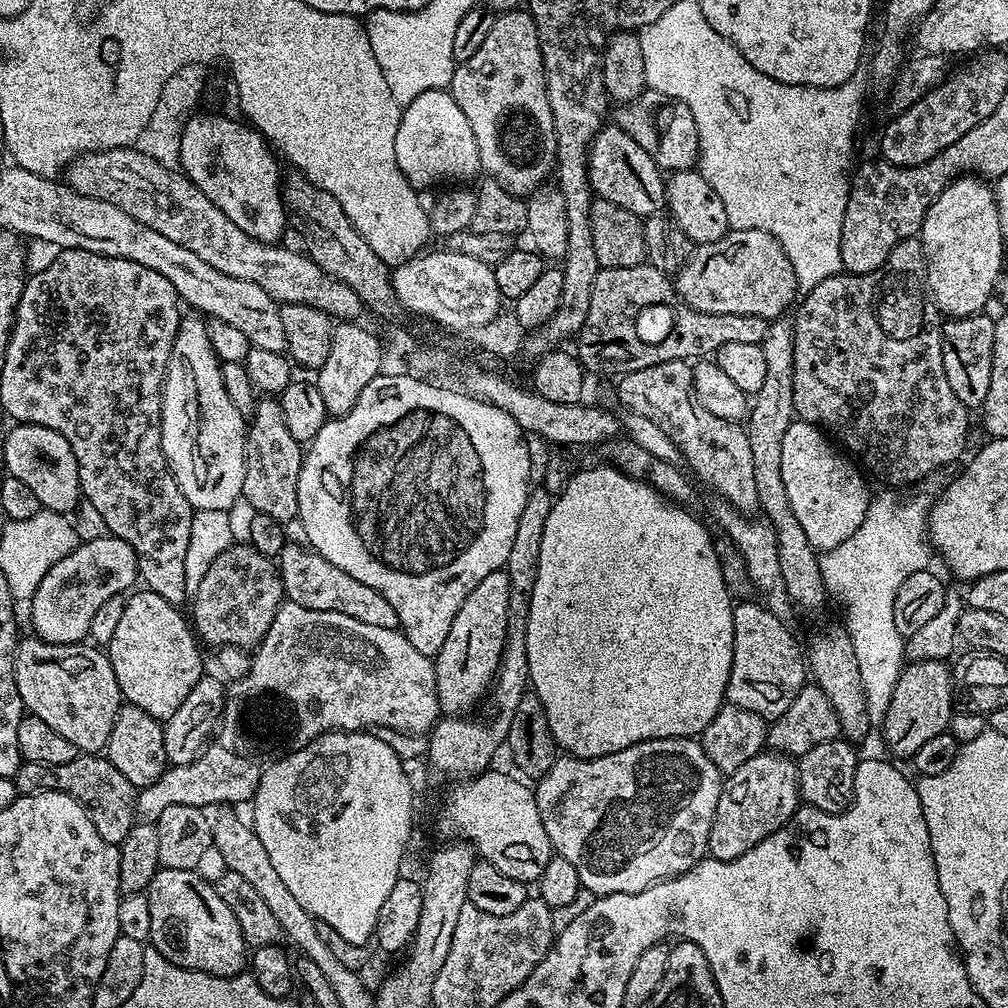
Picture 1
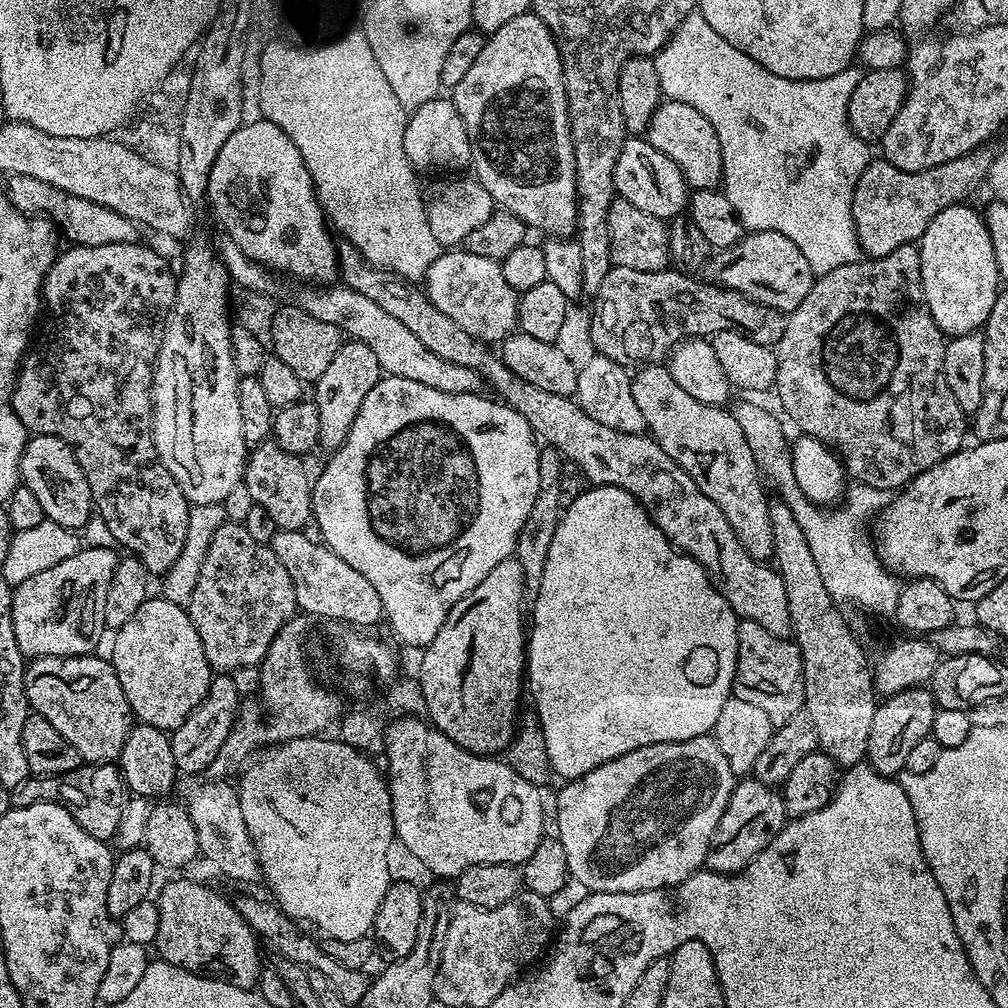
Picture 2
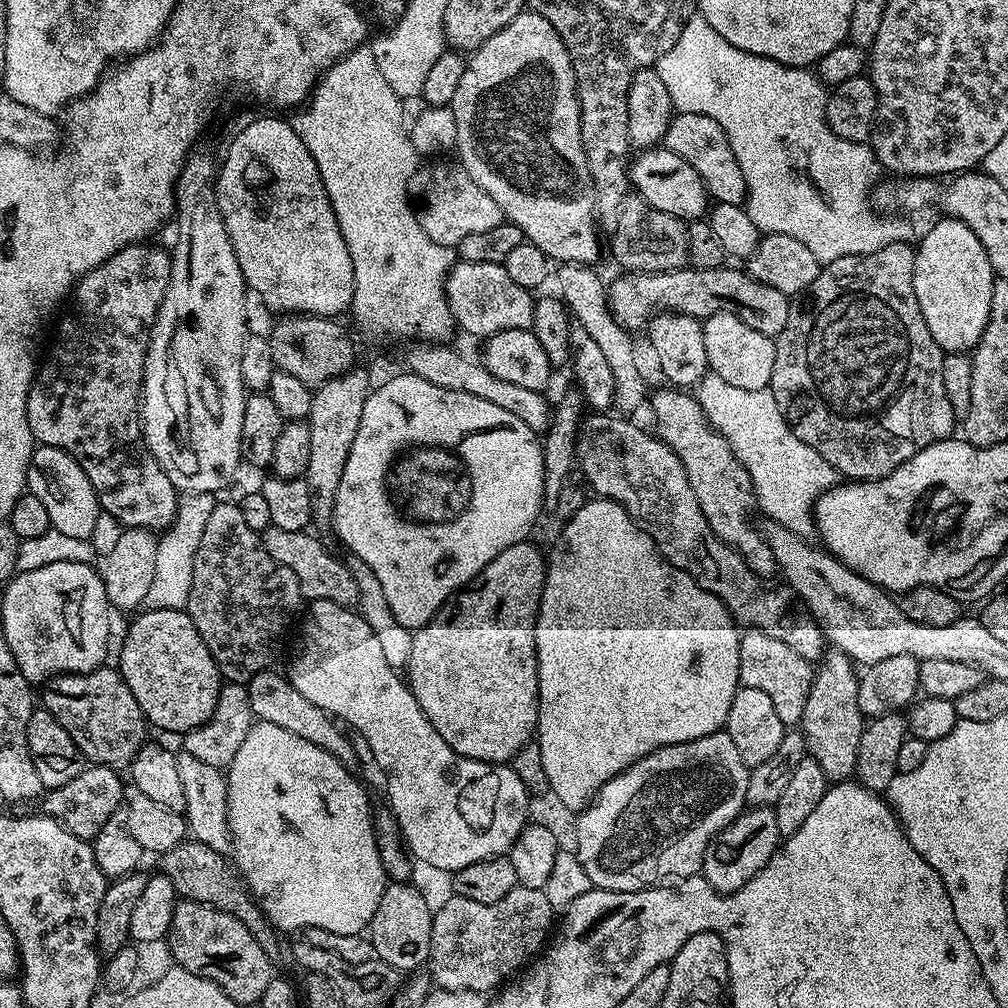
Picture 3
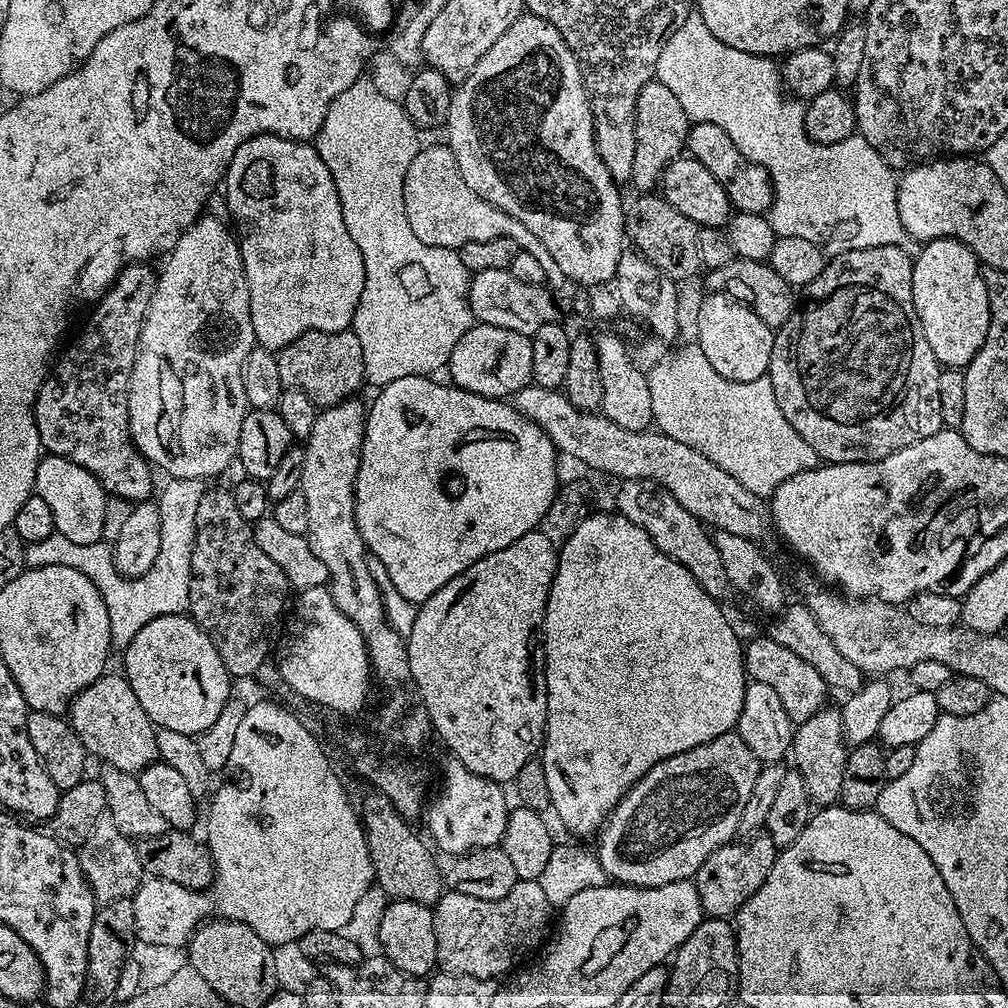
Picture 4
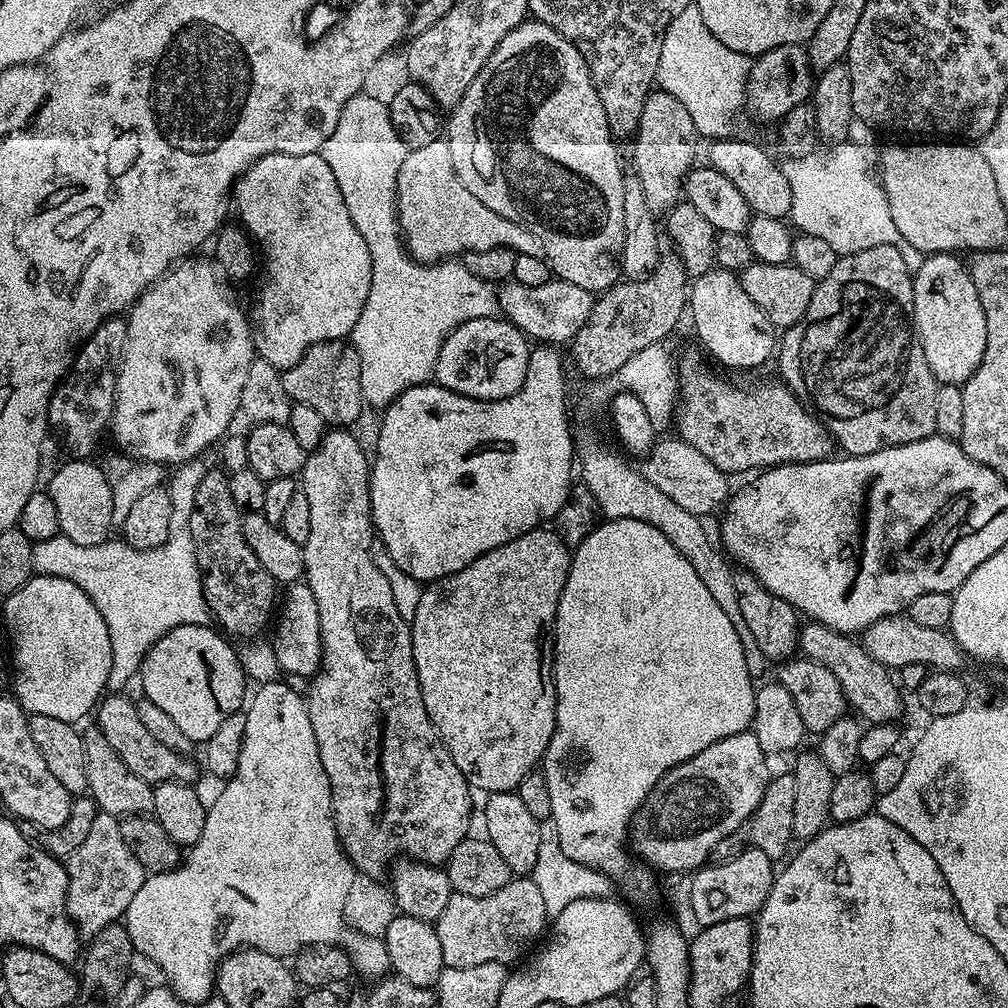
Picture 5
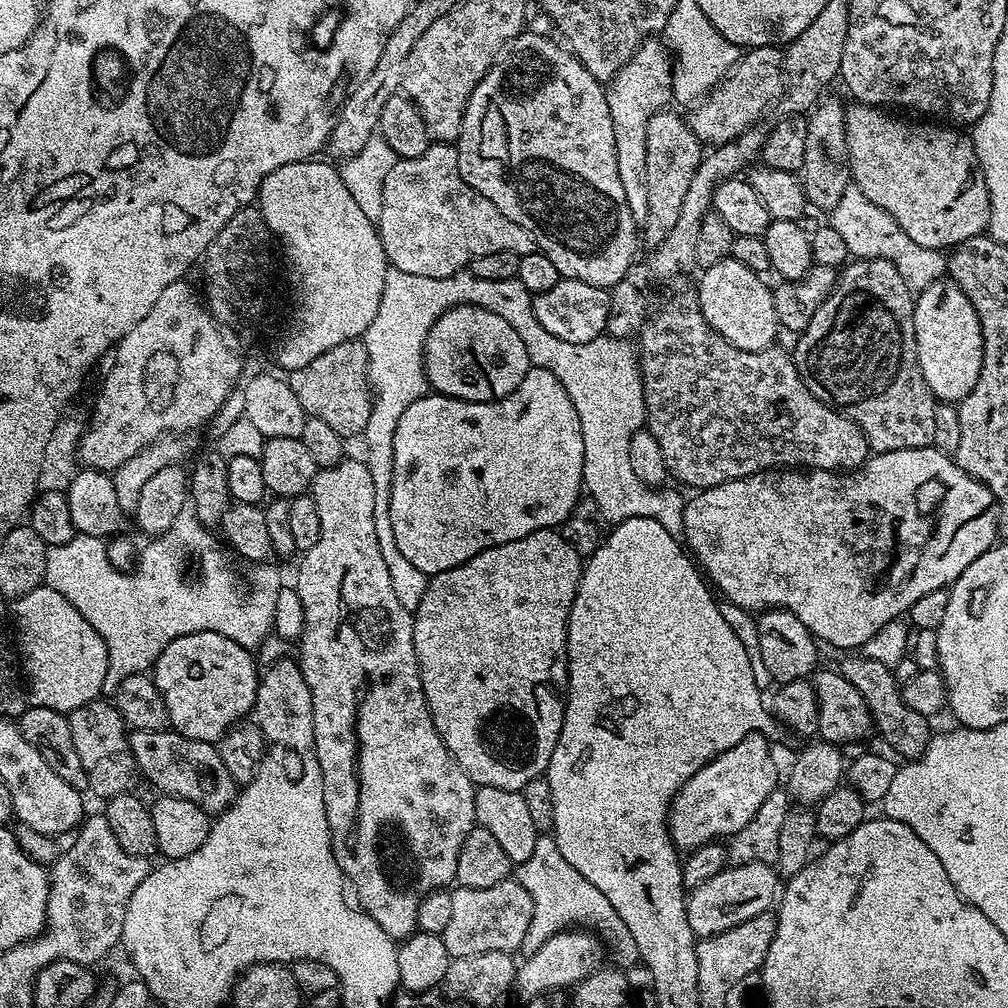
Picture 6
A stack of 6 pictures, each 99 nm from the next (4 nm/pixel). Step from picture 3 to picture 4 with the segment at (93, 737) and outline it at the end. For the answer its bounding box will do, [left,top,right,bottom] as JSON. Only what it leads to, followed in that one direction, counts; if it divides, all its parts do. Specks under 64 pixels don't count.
[70,674,157,774]

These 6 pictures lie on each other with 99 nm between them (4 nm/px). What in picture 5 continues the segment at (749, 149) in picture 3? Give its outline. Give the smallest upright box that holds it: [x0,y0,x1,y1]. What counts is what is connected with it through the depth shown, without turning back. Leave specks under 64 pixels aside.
[656,2,925,270]

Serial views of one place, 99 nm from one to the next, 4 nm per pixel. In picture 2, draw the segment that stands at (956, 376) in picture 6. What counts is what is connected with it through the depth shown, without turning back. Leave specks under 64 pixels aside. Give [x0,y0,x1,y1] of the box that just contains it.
[918,202,1002,338]

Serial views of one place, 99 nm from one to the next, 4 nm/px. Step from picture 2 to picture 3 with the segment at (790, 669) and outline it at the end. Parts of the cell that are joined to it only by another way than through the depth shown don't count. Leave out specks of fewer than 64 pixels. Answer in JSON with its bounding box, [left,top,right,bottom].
[738,628,814,726]

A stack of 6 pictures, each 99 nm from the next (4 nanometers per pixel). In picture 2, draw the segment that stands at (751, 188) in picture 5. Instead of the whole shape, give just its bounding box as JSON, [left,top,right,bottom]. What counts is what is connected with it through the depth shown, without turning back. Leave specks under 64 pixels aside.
[646,99,724,189]

